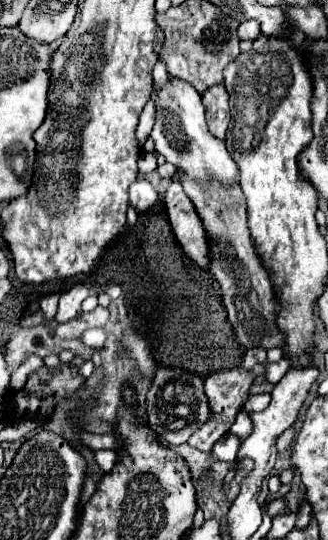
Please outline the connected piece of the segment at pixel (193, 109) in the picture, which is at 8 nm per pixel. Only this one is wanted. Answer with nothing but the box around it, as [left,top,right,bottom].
[152,78,240,188]

